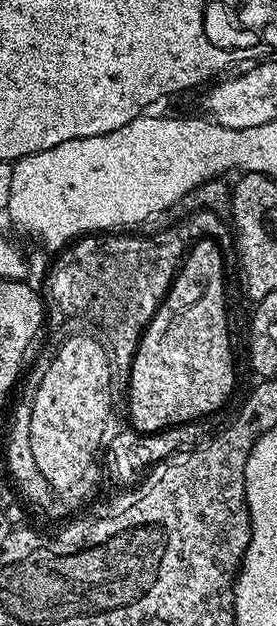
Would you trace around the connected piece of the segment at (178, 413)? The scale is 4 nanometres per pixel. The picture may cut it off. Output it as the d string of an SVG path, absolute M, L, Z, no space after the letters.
M202 237L188 248L187 254L180 260L181 268L177 271L177 276L172 276L169 289L165 293L165 300L159 305L155 317L149 322L149 327L143 333L141 342L137 345L137 352L133 358L133 364L129 370L129 419L133 422L133 427L142 436L155 435L159 431L168 431L176 428L176 423L185 423L188 419L201 419L204 415L209 415L212 411L217 411L233 395L233 386L237 383L237 371L233 368L233 343L229 340L229 315L225 312L225 255L221 252L221 247L210 237Z

